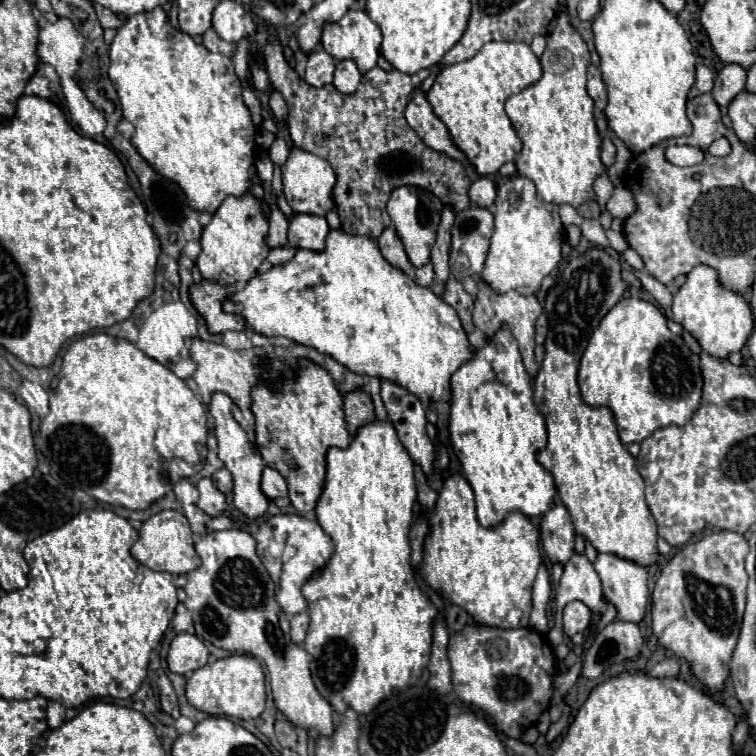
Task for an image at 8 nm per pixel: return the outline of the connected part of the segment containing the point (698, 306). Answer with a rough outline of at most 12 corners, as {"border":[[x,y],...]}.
{"border":[[698,264],[672,314],[710,356],[740,352],[754,320],[742,294]]}

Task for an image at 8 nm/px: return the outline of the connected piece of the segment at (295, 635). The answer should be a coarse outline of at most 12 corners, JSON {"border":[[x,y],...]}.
{"border":[[300,612],[290,618],[290,634],[296,644],[304,644],[310,616]]}

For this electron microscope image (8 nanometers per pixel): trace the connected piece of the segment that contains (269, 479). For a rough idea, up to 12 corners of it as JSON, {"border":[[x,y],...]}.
{"border":[[274,468],[262,472],[262,494],[270,500],[288,494]]}

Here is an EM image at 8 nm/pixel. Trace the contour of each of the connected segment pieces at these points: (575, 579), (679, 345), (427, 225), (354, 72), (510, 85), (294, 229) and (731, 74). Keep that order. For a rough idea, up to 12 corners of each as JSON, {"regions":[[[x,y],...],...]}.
{"regions":[[[584,554],[564,564],[555,591],[555,623],[547,634],[553,647],[564,640],[562,611],[580,600],[604,614],[600,576]],[[622,298],[580,360],[624,444],[684,426],[700,358],[658,306]],[[396,188],[388,214],[414,268],[430,262],[444,204]],[[354,60],[336,64],[334,86],[352,94],[362,74]],[[484,44],[426,92],[480,176],[522,144],[508,96],[540,80],[528,44]],[[312,214],[288,218],[288,246],[322,250],[330,228]],[[726,64],[714,80],[712,96],[720,106],[744,90],[746,70]]]}

